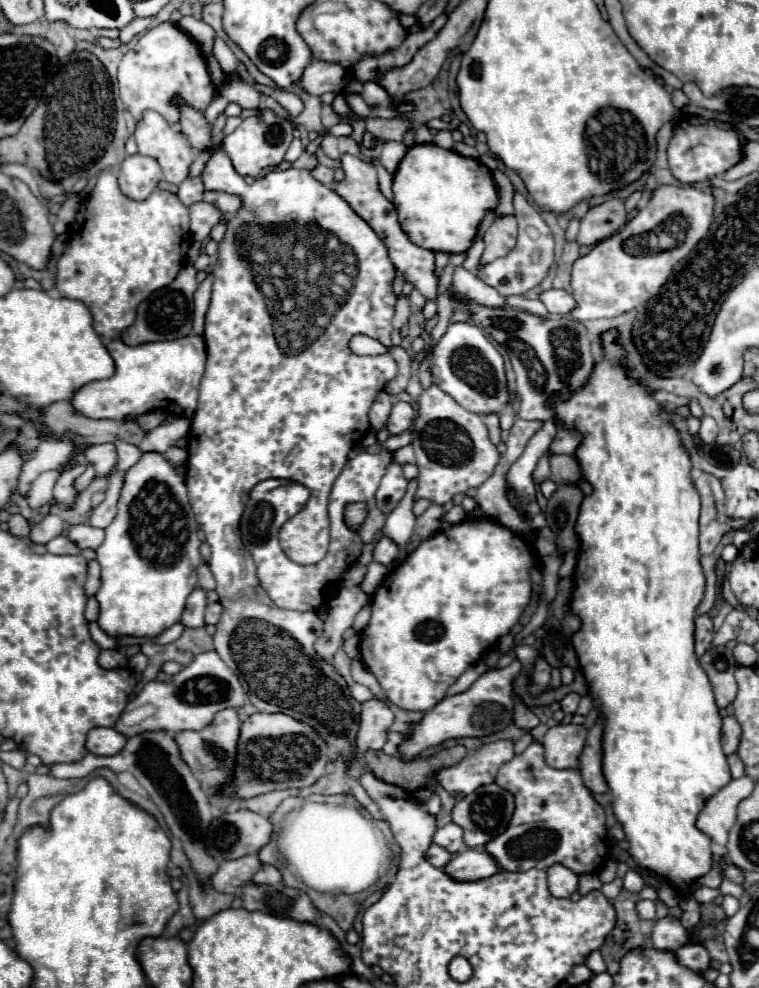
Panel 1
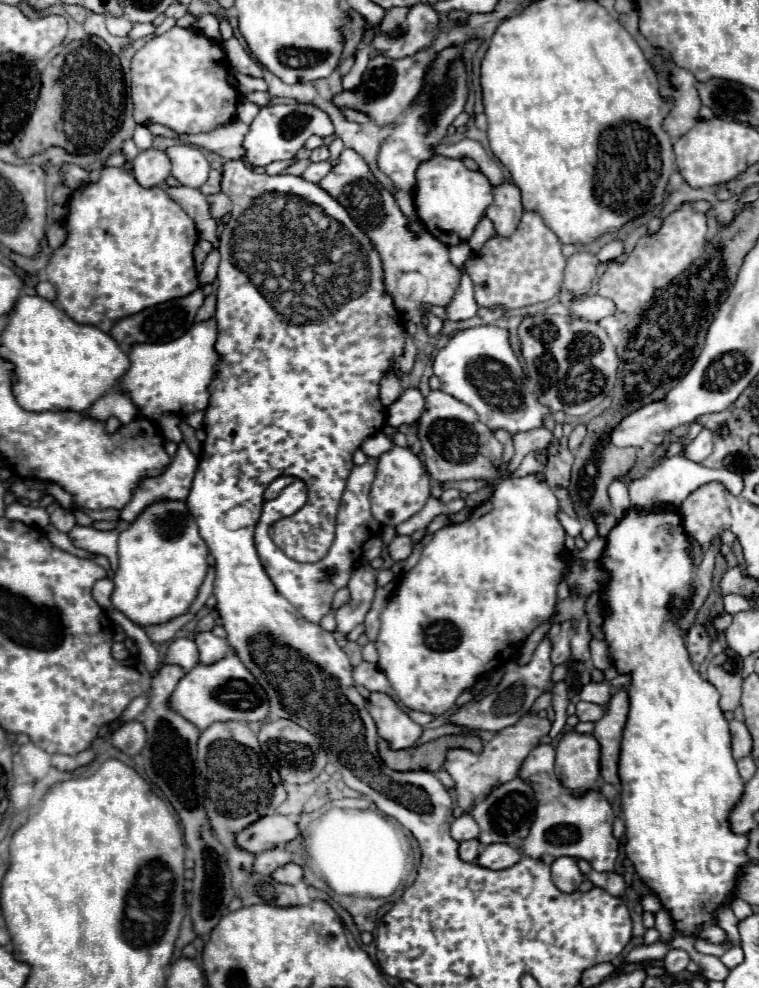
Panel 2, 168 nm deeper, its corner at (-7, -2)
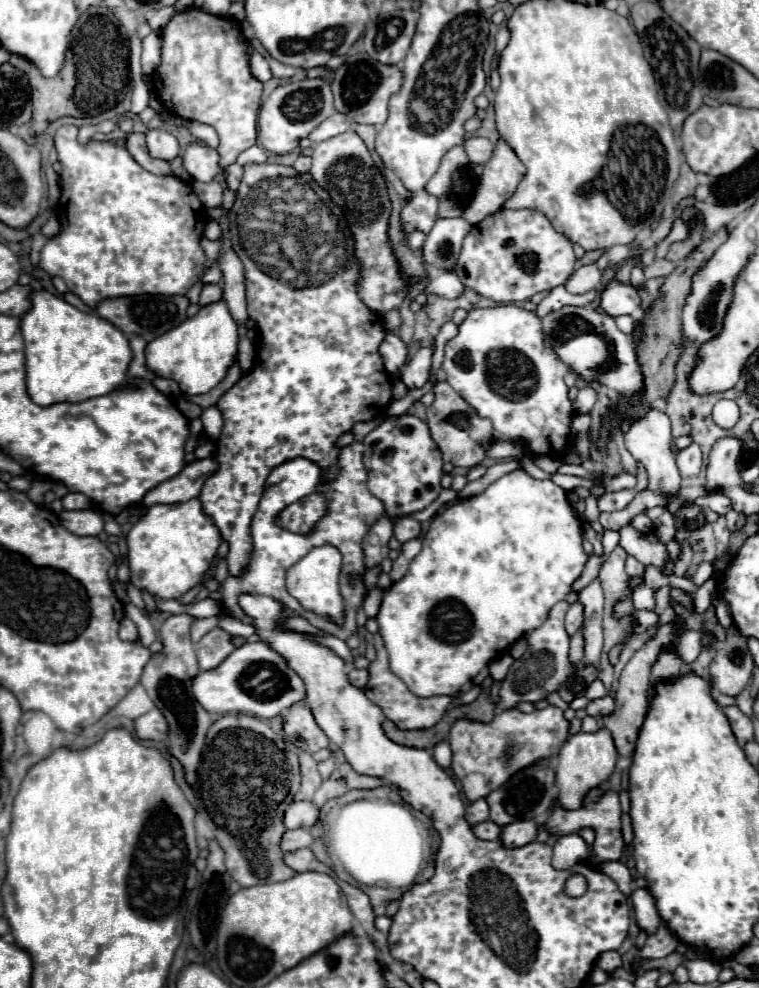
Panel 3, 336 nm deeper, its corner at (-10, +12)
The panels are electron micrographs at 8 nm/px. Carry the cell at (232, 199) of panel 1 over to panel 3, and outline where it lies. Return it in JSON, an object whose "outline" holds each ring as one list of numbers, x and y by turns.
{"outline":[[217,180,205,184,205,182,193,182,193,190,199,196,199,200,203,202,205,208,217,208,221,206,221,198,223,198,223,188]]}

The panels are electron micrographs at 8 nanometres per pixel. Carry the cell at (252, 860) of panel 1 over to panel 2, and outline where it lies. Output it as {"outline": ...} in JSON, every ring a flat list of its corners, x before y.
{"outline":[[272,848,272,850,266,850,266,852,256,854,254,864,252,864,252,870,268,876,276,868,280,868,280,866,284,866,288,862,290,862,290,852,286,852,284,848]]}

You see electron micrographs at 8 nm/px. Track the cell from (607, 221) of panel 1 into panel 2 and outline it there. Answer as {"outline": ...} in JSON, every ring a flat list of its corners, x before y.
{"outline":[[578,252,578,254,570,256,566,274,564,274,564,288,572,296,586,294,588,286,592,284,594,276,596,276,596,266,598,266,598,258,594,254]]}

